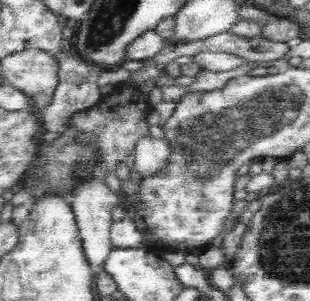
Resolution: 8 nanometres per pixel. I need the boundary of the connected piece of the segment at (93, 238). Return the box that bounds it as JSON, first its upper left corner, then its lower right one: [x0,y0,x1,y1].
[69,179,121,275]

